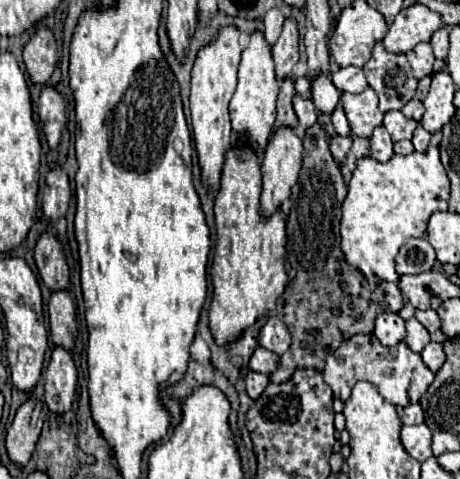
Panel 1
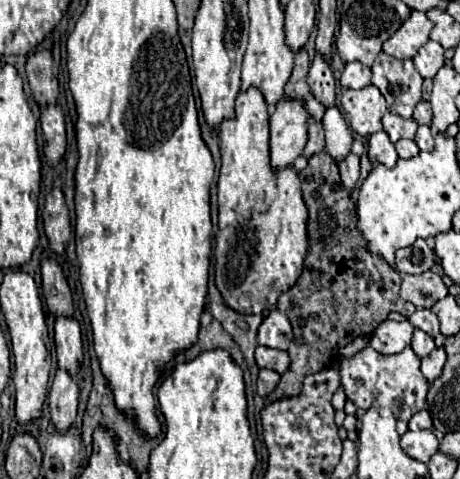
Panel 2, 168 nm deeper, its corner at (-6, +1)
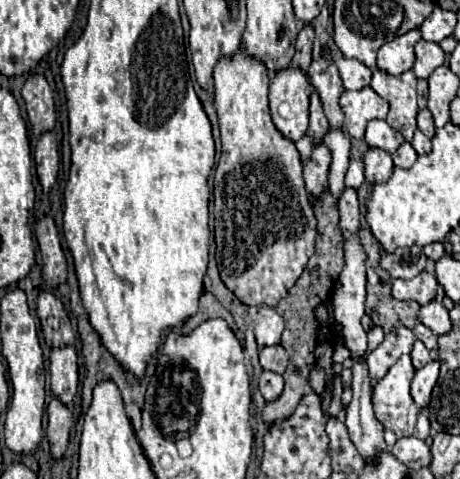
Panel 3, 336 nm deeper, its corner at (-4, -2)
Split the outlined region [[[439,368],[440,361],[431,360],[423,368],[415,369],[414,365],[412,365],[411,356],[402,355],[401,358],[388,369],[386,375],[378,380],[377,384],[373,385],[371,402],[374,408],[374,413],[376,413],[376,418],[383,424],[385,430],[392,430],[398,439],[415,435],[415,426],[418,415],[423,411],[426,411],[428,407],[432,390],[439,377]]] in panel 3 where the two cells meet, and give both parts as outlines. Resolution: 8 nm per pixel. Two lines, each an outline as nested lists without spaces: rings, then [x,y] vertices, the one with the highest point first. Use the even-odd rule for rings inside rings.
[[[402,355],[393,364],[386,375],[373,385],[372,405],[376,418],[383,424],[385,430],[392,432],[399,438],[415,435],[418,415],[423,412],[411,396],[411,383],[415,375],[415,368],[409,355]]]
[[[431,360],[421,369],[415,369],[411,383],[411,396],[419,409],[426,411],[432,390],[439,377],[440,361]]]

